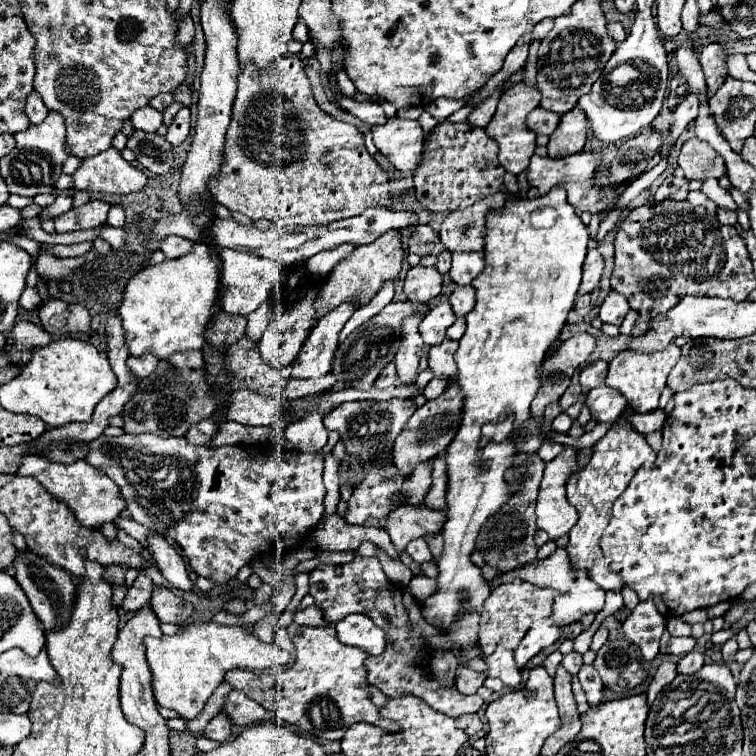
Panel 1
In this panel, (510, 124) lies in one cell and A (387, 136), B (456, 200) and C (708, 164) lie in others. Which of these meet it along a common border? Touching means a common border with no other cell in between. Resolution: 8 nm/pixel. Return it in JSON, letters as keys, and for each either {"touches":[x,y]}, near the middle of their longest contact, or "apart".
{"A":"apart","B":{"touches":[498,149]},"C":"apart"}

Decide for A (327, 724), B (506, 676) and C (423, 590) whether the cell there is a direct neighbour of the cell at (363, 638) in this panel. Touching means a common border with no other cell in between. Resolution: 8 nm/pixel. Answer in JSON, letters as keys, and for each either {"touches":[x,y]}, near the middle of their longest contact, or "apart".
{"A":{"touches":[346,644]},"B":"apart","C":"apart"}

